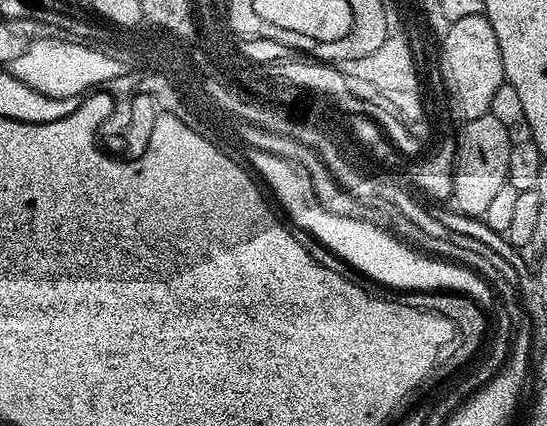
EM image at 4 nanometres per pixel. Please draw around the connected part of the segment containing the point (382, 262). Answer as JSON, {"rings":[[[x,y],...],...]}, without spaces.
{"rings":[[[248,149],[246,153],[251,161],[250,169],[256,175],[279,174],[279,202],[283,205],[282,213],[291,217],[290,225],[296,231],[304,230],[305,233],[312,234],[325,249],[332,250],[341,261],[348,262],[353,271],[360,275],[365,270],[371,270],[372,283],[396,286],[396,291],[399,292],[458,292],[470,296],[479,304],[492,301],[491,289],[483,283],[479,275],[471,273],[470,270],[462,270],[459,266],[429,258],[422,252],[414,254],[406,241],[400,241],[390,229],[382,230],[379,224],[337,216],[321,208],[313,192],[313,184],[309,184],[309,176],[299,169],[294,161],[254,149]]]}

